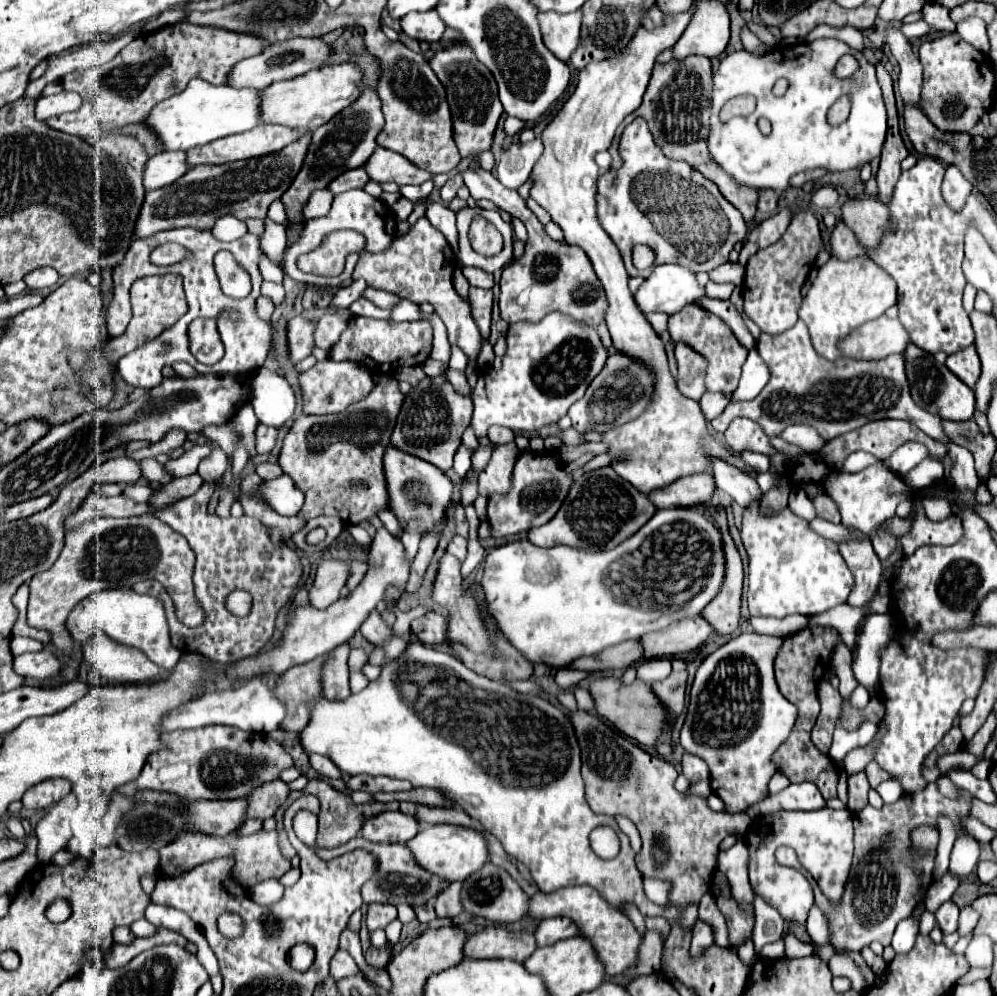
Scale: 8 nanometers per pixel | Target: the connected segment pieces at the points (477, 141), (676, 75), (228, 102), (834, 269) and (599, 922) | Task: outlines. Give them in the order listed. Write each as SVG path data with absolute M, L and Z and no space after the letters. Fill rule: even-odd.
M462 40L436 50L434 56L430 58L430 66L446 90L452 114L454 142L460 150L460 156L468 158L478 156L484 150L490 150L494 130L502 114L502 104L498 100L498 86L490 70L486 70L486 66L482 66L482 62L474 58L474 50L470 50L470 46L466 46L466 42Z
M688 56L684 60L670 60L666 64L656 62L654 72L648 84L648 90L644 94L644 102L636 112L628 115L616 130L614 142L610 146L610 154L614 158L614 166L618 166L618 140L624 131L624 126L630 124L633 120L644 118L650 126L650 132L654 134L654 140L662 148L662 152L668 158L674 160L684 160L698 172L702 172L708 180L716 182L724 198L734 204L746 222L754 218L756 212L756 202L758 194L756 190L750 190L748 186L738 186L730 174L726 174L712 158L706 146L708 138L708 128L710 128L710 94L712 94L712 64L708 62L706 56Z
M192 80L188 88L172 98L166 98L150 110L148 118L142 122L148 126L158 142L162 144L162 150L190 150L194 146L208 144L212 140L240 134L246 130L252 130L260 122L260 94L258 90L236 90L230 86L212 86L204 80Z
M858 256L852 260L830 258L820 270L816 280L812 282L804 302L798 310L800 318L806 322L810 330L810 338L814 350L822 354L826 360L838 358L838 338L846 336L860 324L868 320L880 318L890 306L896 304L896 282L870 258Z
M568 886L556 892L536 892L530 898L530 910L528 916L538 920L552 918L552 916L566 916L570 918L576 926L580 936L590 938L594 944L594 952L600 956L602 966L606 966L606 974L610 976L618 976L624 972L624 968L632 966L636 962L636 952L638 946L642 942L640 934L636 932L636 928L632 926L632 922L618 910L614 910L608 902L604 902L600 898L600 894L590 888L590 886Z

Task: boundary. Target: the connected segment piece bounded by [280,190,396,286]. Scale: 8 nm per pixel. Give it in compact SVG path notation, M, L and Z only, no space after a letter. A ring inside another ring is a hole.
M348 190L348 192L342 192L342 194L338 194L338 196L334 198L330 212L328 212L326 216L306 220L306 222L304 222L304 228L302 228L302 232L300 232L300 236L296 238L296 242L294 242L290 248L286 248L286 254L284 254L284 258L282 258L280 264L282 264L282 268L288 272L288 276L294 278L296 282L304 282L304 284L306 284L306 282L312 282L312 284L318 284L318 286L338 286L340 282L348 280L348 278L352 276L352 270L354 270L358 258L360 258L358 254L346 256L344 272L342 272L340 276L334 276L334 278L304 274L304 272L300 272L300 270L296 268L296 258L298 258L300 254L306 254L308 250L314 250L316 246L320 246L320 242L322 242L322 238L324 238L326 234L330 234L330 232L334 232L334 230L342 230L342 228L350 228L350 230L360 232L360 234L366 238L366 250L368 250L370 254L378 254L378 252L384 252L384 250L390 246L390 242L394 240L396 222L394 222L392 210L386 208L386 206L384 206L380 200L376 200L374 196L366 194L364 190Z

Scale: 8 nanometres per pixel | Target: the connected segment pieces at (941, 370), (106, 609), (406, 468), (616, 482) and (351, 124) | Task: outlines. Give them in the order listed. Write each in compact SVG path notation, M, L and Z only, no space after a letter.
M912 342L906 344L904 358L906 358L906 376L910 382L910 394L920 408L954 422L972 418L974 406L976 406L974 392L962 380L958 380L944 364L938 364L930 352L914 346Z
M126 588L100 590L90 594L82 602L78 602L78 606L74 606L74 610L68 614L66 628L74 644L86 644L92 638L92 634L104 632L110 640L118 644L126 644L142 650L154 664L162 666L162 670L172 670L182 656L182 652L178 652L170 642L162 602L154 596L138 594Z
M388 446L384 454L384 474L390 494L390 512L400 522L400 530L394 534L394 538L402 536L402 530L406 528L406 522L410 522L410 518L418 518L418 522L422 522L422 536L436 530L438 524L446 522L446 508L452 504L452 482L446 474L442 474L442 470L438 470L430 462L414 458L412 454Z
M612 466L582 474L578 472L562 508L544 526L528 530L528 540L542 548L566 544L580 550L610 550L636 534L654 512L656 508L650 504L646 494L638 492L630 482L622 480Z
M362 86L362 98L358 98L358 102L354 102L354 106L348 106L346 110L338 112L328 124L324 124L322 128L316 128L312 132L312 142L310 142L304 166L298 172L298 176L294 178L292 186L288 188L290 190L288 198L284 198L284 204L288 210L288 222L304 220L302 206L306 204L312 190L328 186L336 176L340 176L346 170L364 166L366 158L370 158L378 146L376 144L378 132L384 128L384 116L382 116L380 108L382 108L382 104L380 104L376 90L370 86Z

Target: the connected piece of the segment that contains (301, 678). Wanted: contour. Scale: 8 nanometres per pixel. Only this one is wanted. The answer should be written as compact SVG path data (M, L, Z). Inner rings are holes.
M316 658L308 664L294 666L278 678L278 698L286 702L286 718L282 730L300 732L308 722L308 702L322 694L320 668L324 658Z

